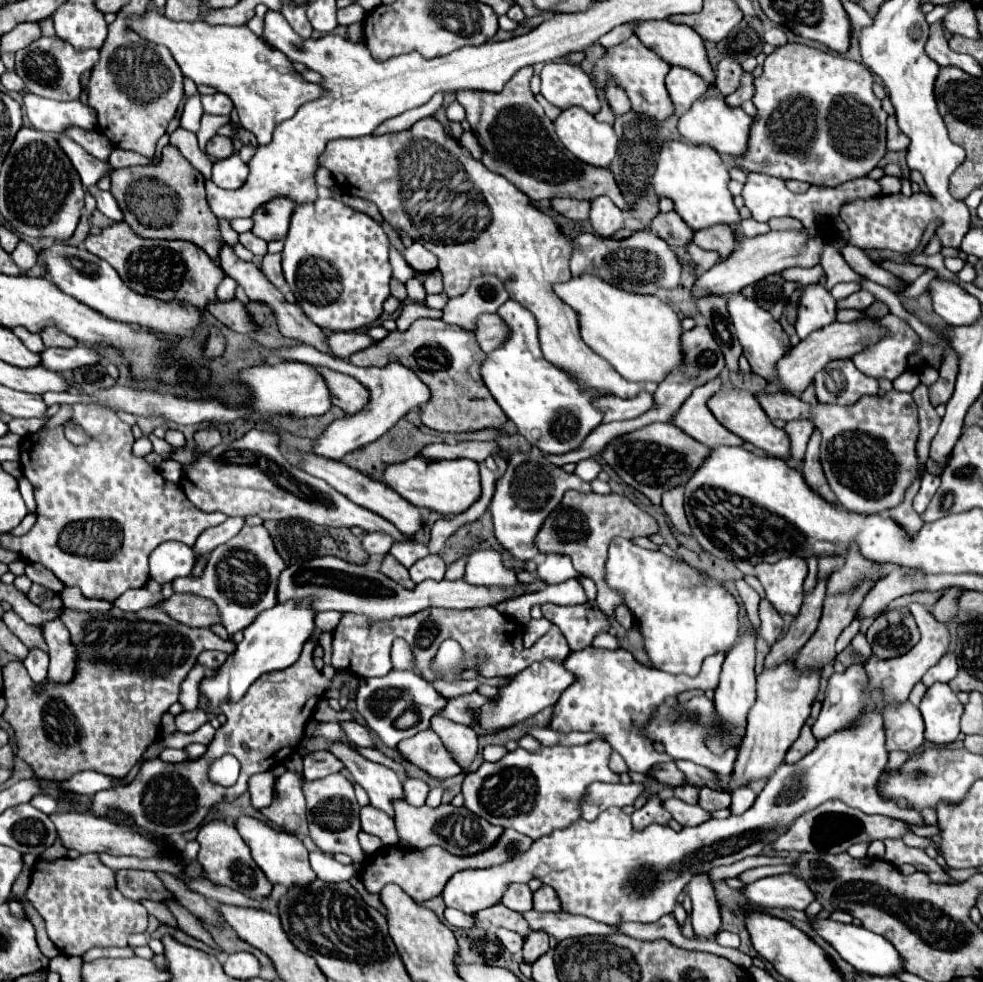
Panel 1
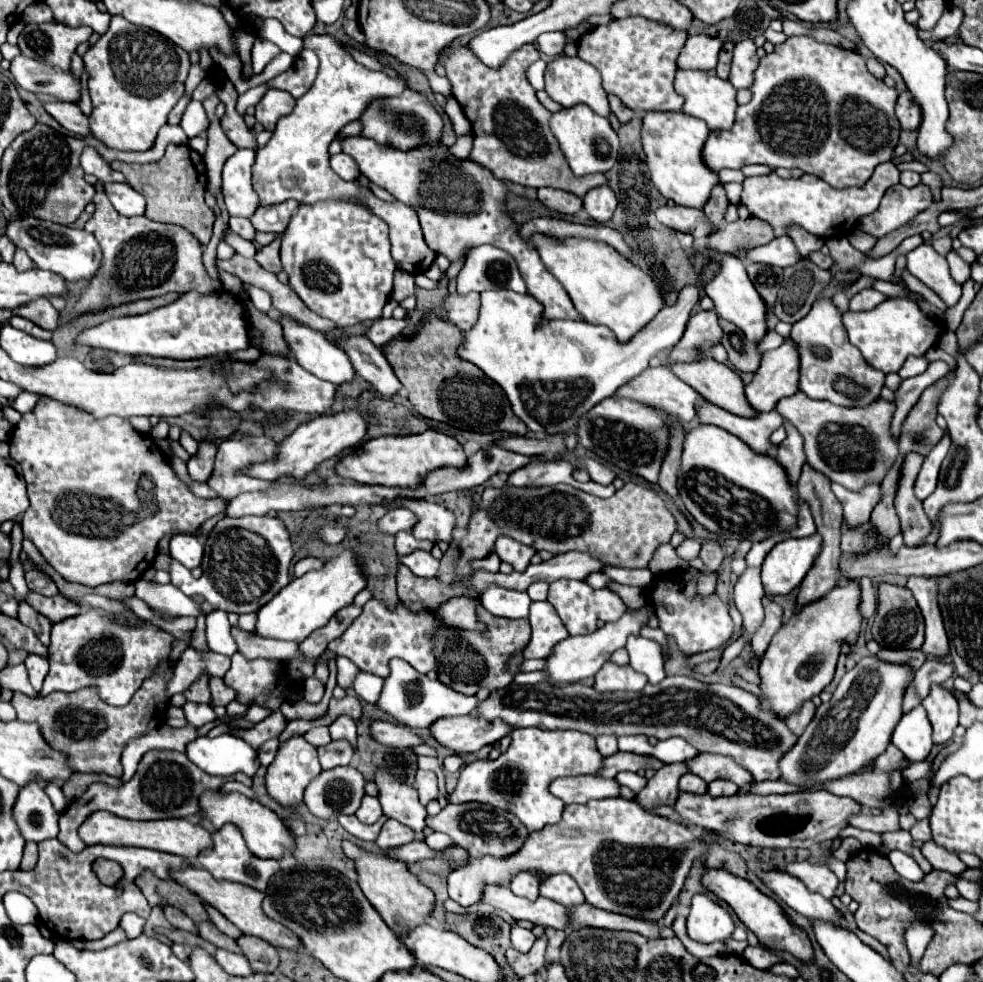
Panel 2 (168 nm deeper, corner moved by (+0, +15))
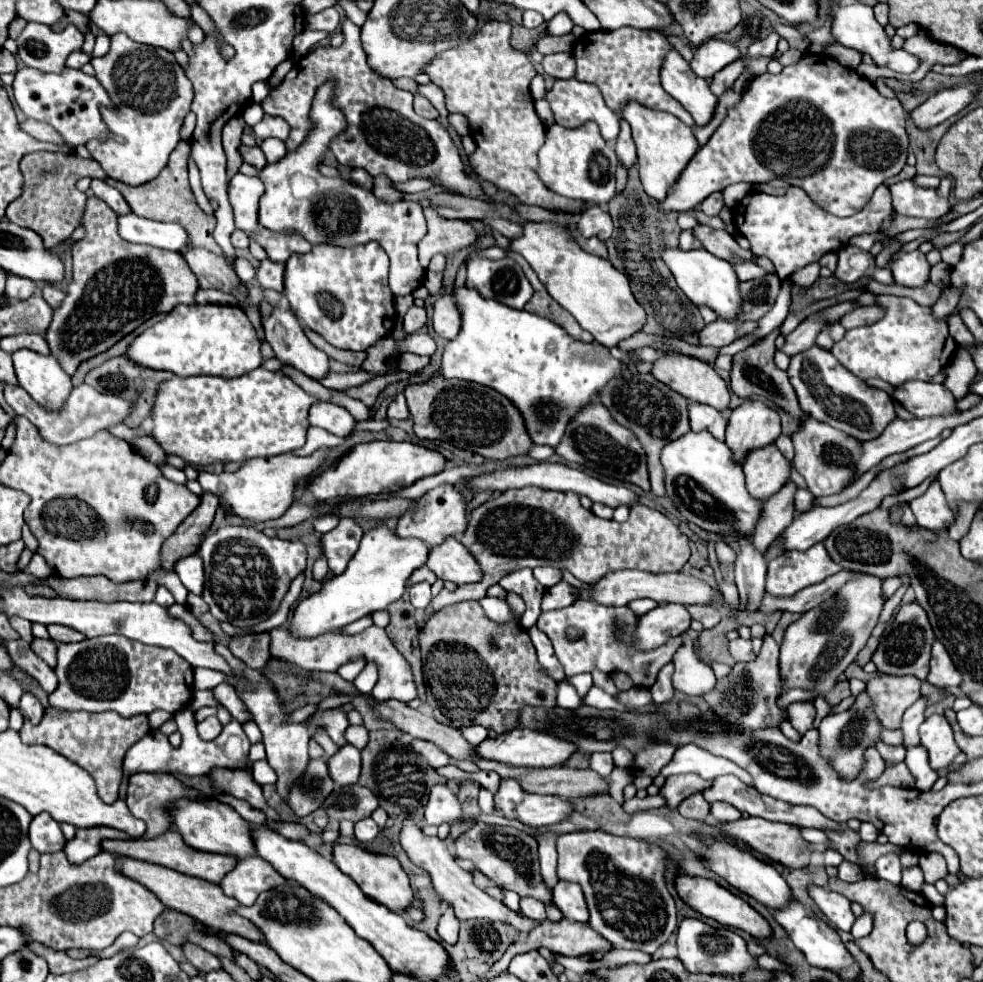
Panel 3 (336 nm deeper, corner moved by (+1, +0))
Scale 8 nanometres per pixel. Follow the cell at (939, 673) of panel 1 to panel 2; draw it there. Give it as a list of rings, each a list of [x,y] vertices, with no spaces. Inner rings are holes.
[[[926,658],[926,662],[916,670],[914,684],[918,694],[924,698],[930,692],[932,682],[946,682],[954,674],[954,664],[944,662],[942,658]]]

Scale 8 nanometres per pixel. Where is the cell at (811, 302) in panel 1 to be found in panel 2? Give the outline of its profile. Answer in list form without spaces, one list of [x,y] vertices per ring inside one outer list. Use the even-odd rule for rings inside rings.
[[[818,298],[812,304],[812,310],[794,324],[790,338],[792,340],[796,338],[800,344],[800,390],[806,396],[818,398],[818,400],[830,400],[840,406],[864,406],[880,396],[880,388],[884,384],[884,372],[866,364],[860,350],[848,342],[848,336],[842,324],[842,312],[834,306],[830,298]]]

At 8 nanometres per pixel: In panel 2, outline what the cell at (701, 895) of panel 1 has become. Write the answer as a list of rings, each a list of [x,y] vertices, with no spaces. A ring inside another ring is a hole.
[[[696,894],[692,898],[686,926],[688,926],[688,936],[704,944],[722,942],[730,938],[734,930],[730,914],[708,894]]]

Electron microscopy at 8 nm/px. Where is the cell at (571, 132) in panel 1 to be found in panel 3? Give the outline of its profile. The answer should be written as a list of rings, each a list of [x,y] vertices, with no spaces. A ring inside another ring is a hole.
[[[585,123],[579,129],[565,129],[561,125],[551,125],[547,129],[545,143],[539,151],[537,175],[545,187],[551,191],[579,201],[589,203],[609,203],[615,195],[615,169],[617,155],[605,143],[595,123]]]

